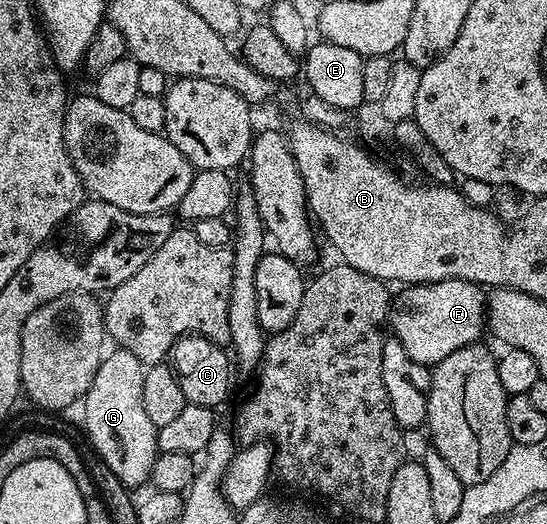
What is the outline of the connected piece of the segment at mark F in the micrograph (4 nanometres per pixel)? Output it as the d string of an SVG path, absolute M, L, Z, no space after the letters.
M447 278L427 284L408 284L401 290L404 291L390 302L390 330L402 348L406 348L410 360L431 368L446 360L450 352L481 341L484 322L486 326L486 294L475 282Z

